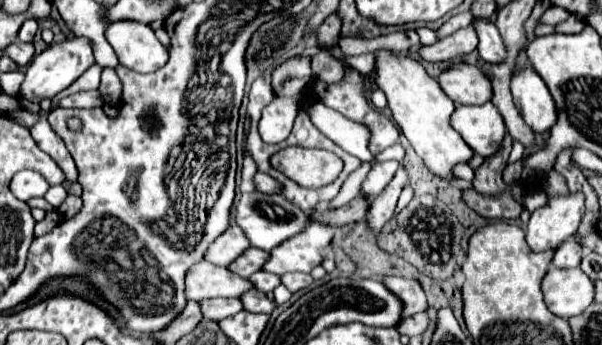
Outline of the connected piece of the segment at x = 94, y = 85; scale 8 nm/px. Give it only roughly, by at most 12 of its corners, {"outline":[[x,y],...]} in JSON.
{"outline":[[92,65],[80,79],[52,99],[52,105],[78,91],[98,89],[102,69]]}

